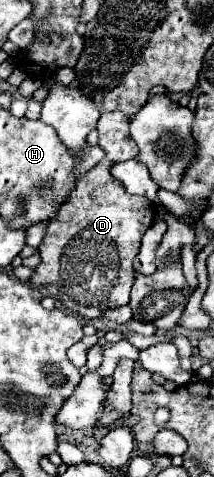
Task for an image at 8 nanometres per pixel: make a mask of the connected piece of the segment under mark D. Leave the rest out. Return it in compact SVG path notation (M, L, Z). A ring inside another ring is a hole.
M123 112L101 114L101 118L97 122L97 132L99 132L99 146L107 152L107 156L103 158L103 162L99 162L95 168L91 168L85 176L81 176L77 180L77 184L71 190L69 198L63 202L57 216L47 226L45 238L39 244L41 264L35 268L35 274L31 278L31 282L35 282L35 284L47 284L47 282L57 284L57 288L59 288L57 298L61 300L61 304L69 312L75 312L75 314L83 316L85 320L103 318L103 314L109 308L129 304L129 290L131 290L131 284L133 284L133 278L135 278L133 260L139 254L143 232L155 220L155 206L143 196L127 194L125 188L121 186L121 182L117 182L109 174L111 164L123 162L123 160L129 160L129 158L137 156L137 146L129 136L129 120L127 120L127 116Z

